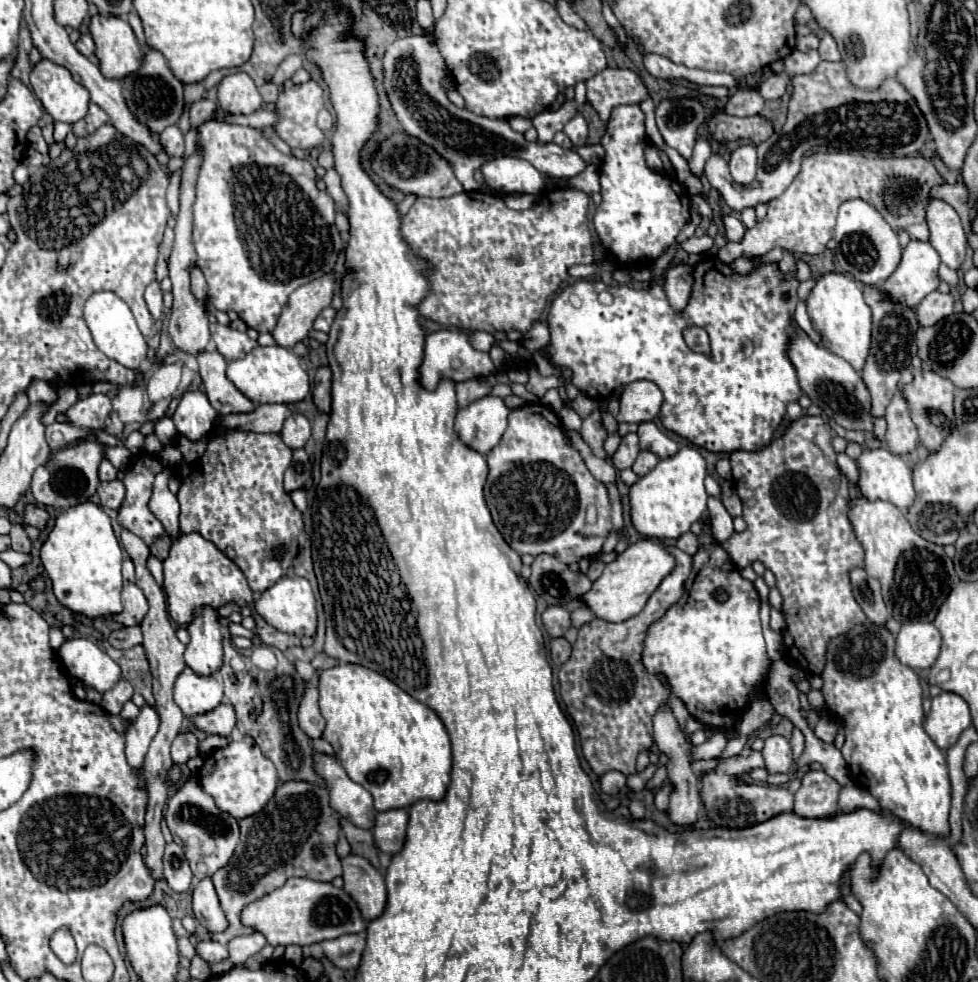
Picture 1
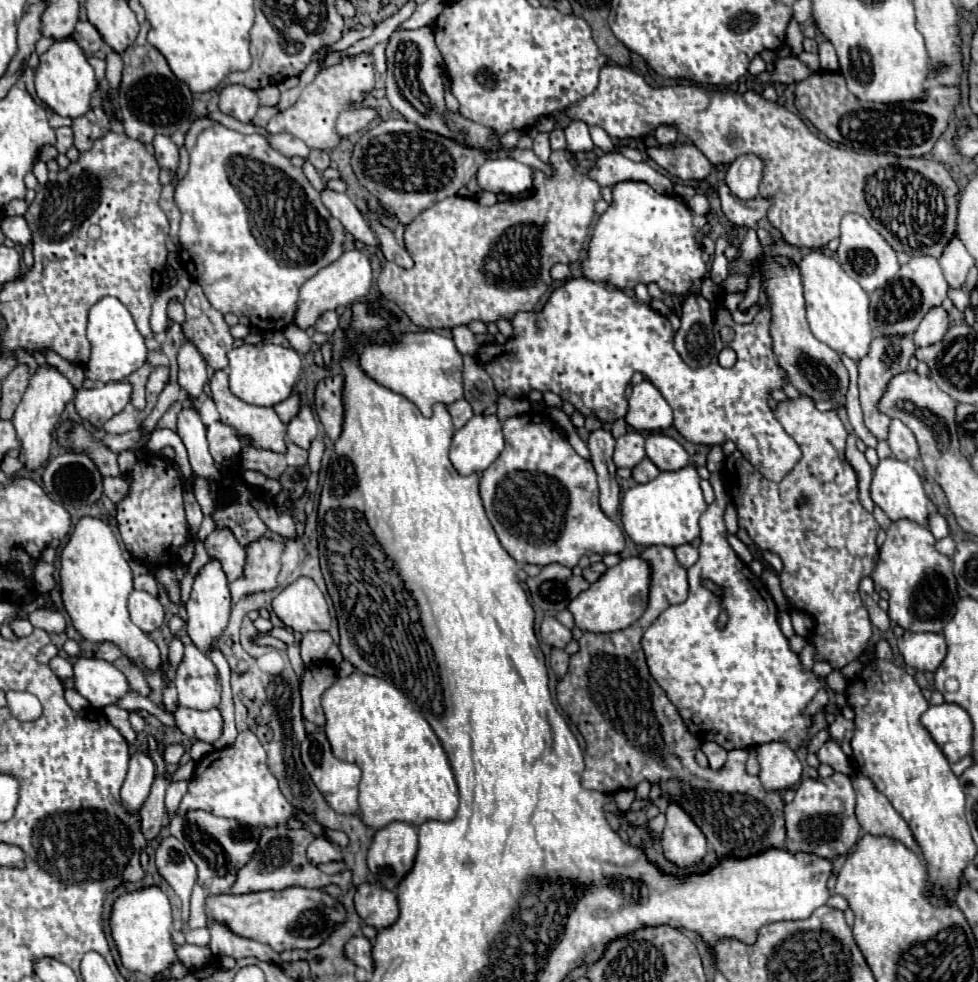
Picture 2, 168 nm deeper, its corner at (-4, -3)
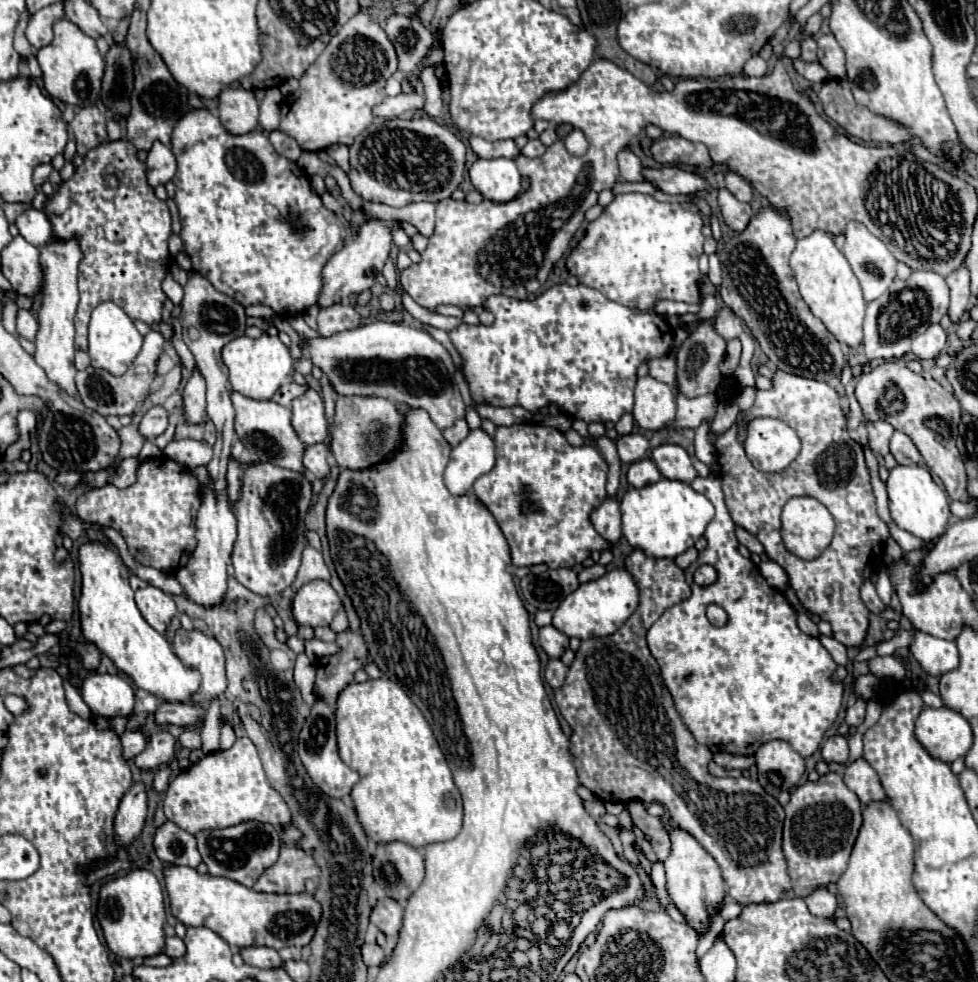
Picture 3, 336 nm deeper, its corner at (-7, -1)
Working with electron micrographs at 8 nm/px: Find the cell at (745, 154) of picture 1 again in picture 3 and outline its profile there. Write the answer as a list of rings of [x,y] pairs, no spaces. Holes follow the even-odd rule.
[[[728,172],[726,174],[726,188],[740,200],[740,202],[750,202],[752,200],[752,186],[738,174]]]

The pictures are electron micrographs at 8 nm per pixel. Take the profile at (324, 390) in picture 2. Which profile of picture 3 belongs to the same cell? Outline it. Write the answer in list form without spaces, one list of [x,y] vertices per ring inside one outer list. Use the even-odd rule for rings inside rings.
[[[336,398],[336,414],[332,420],[332,454],[340,468],[366,470],[388,460],[404,444],[404,412],[384,398]]]

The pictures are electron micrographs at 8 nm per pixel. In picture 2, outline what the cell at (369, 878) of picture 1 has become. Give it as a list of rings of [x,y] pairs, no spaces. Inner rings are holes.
[[[359,884],[353,896],[353,904],[361,920],[377,930],[391,926],[399,916],[395,894],[379,884]]]

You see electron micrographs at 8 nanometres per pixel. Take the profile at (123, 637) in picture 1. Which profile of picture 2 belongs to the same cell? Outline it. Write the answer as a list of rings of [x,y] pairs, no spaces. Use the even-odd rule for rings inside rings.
[[[103,642],[101,648],[95,652],[95,656],[103,658],[103,660],[107,660],[107,662],[115,662],[117,658],[123,656],[123,652],[119,650],[119,646],[115,646],[115,644],[111,644],[111,642]]]

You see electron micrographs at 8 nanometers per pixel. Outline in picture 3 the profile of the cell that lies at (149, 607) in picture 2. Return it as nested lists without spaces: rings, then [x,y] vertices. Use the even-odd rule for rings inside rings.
[[[146,586],[136,590],[136,604],[138,610],[142,612],[144,620],[154,628],[160,630],[162,634],[166,634],[174,614],[176,614],[176,604],[172,600],[170,594],[162,592],[156,586]]]

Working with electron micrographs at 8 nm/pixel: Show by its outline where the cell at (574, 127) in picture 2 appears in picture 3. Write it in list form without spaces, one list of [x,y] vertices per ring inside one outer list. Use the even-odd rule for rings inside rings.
[[[572,130],[572,132],[566,136],[564,144],[566,144],[566,150],[568,150],[570,154],[574,154],[574,156],[582,156],[582,154],[588,150],[588,140],[586,140],[586,136],[584,136],[580,130]]]

